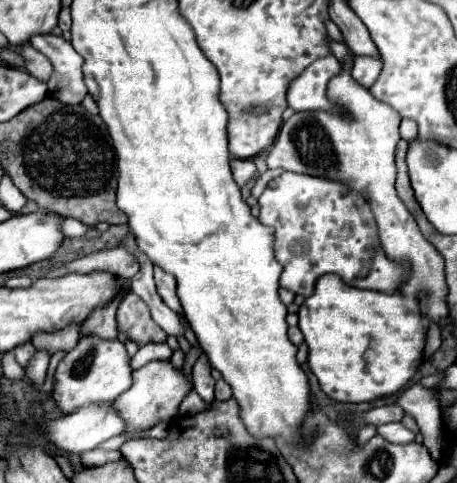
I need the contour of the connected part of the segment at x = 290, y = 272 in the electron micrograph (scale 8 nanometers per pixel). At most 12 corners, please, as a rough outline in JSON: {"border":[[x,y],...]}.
{"border":[[283,172],[259,198],[281,288],[333,272],[391,294],[369,204],[345,184]]}

